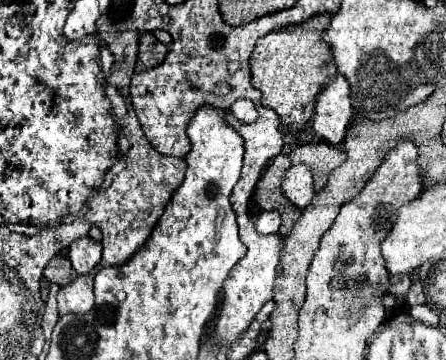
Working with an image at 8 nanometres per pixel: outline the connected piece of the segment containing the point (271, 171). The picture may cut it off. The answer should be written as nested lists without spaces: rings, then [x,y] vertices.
[[[277,155],[269,167],[265,169],[265,173],[261,175],[257,187],[255,187],[255,201],[261,205],[261,209],[273,209],[279,211],[283,217],[279,235],[289,235],[295,221],[301,217],[301,209],[297,209],[295,205],[291,205],[285,195],[281,193],[281,179],[285,175],[285,171],[291,167],[291,161],[287,155]]]

